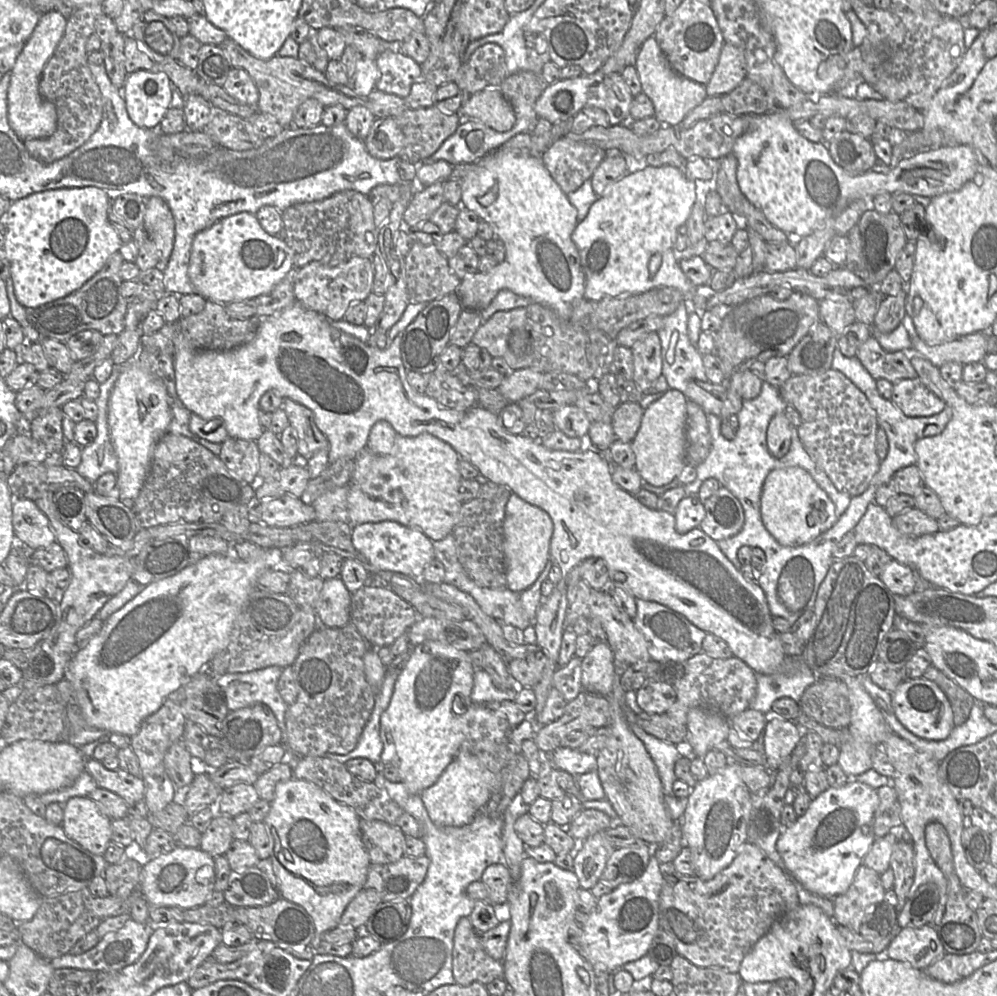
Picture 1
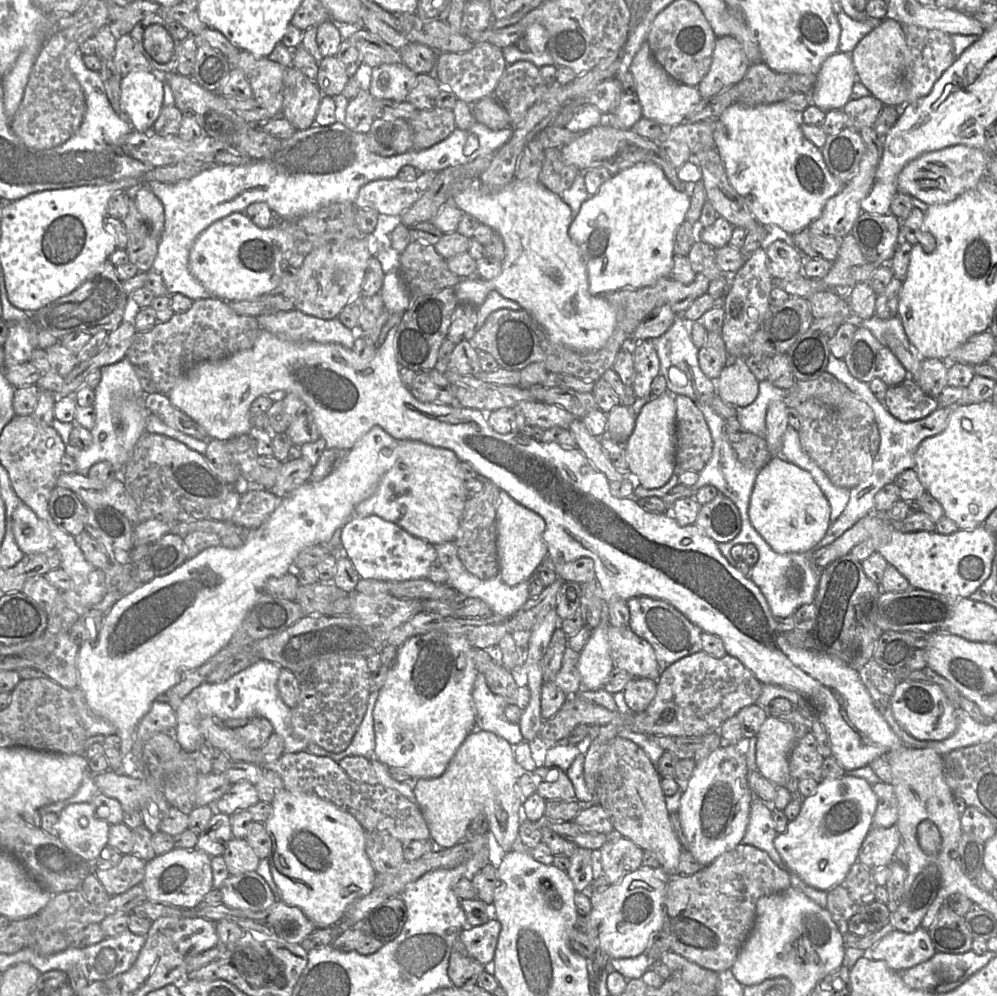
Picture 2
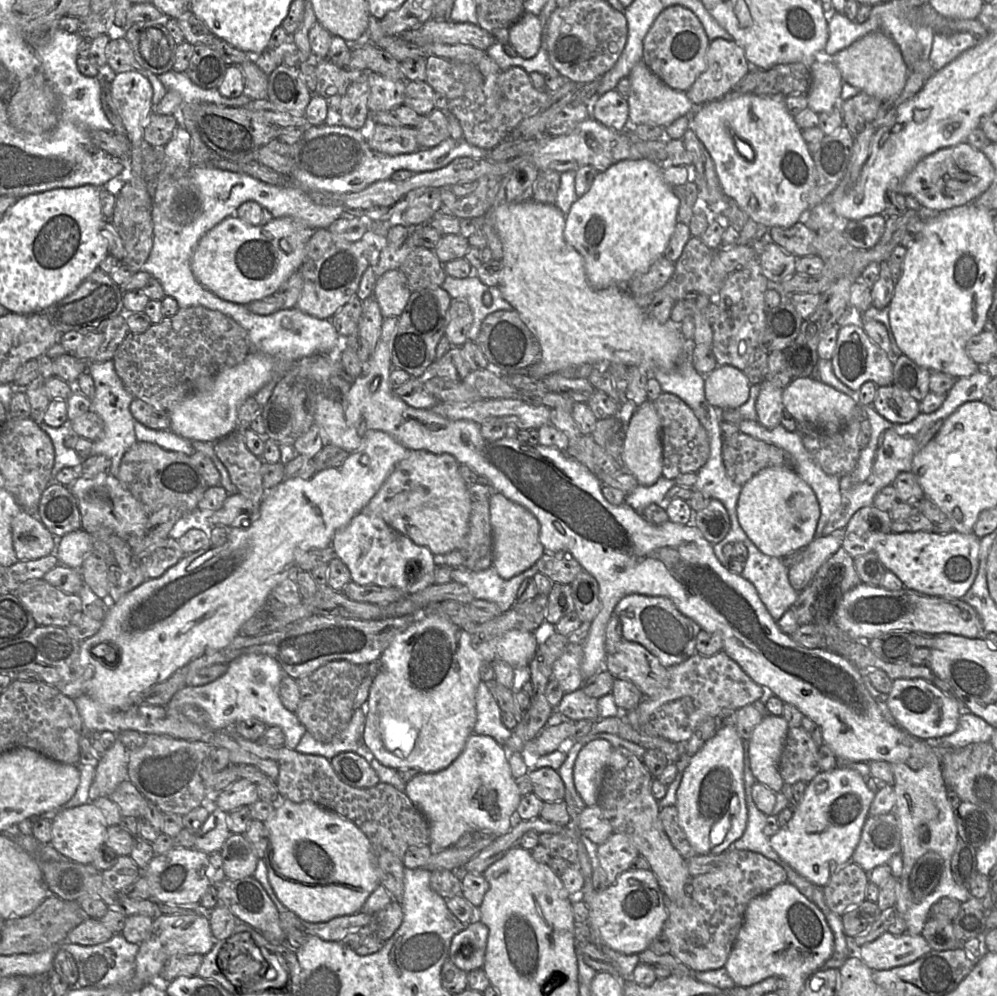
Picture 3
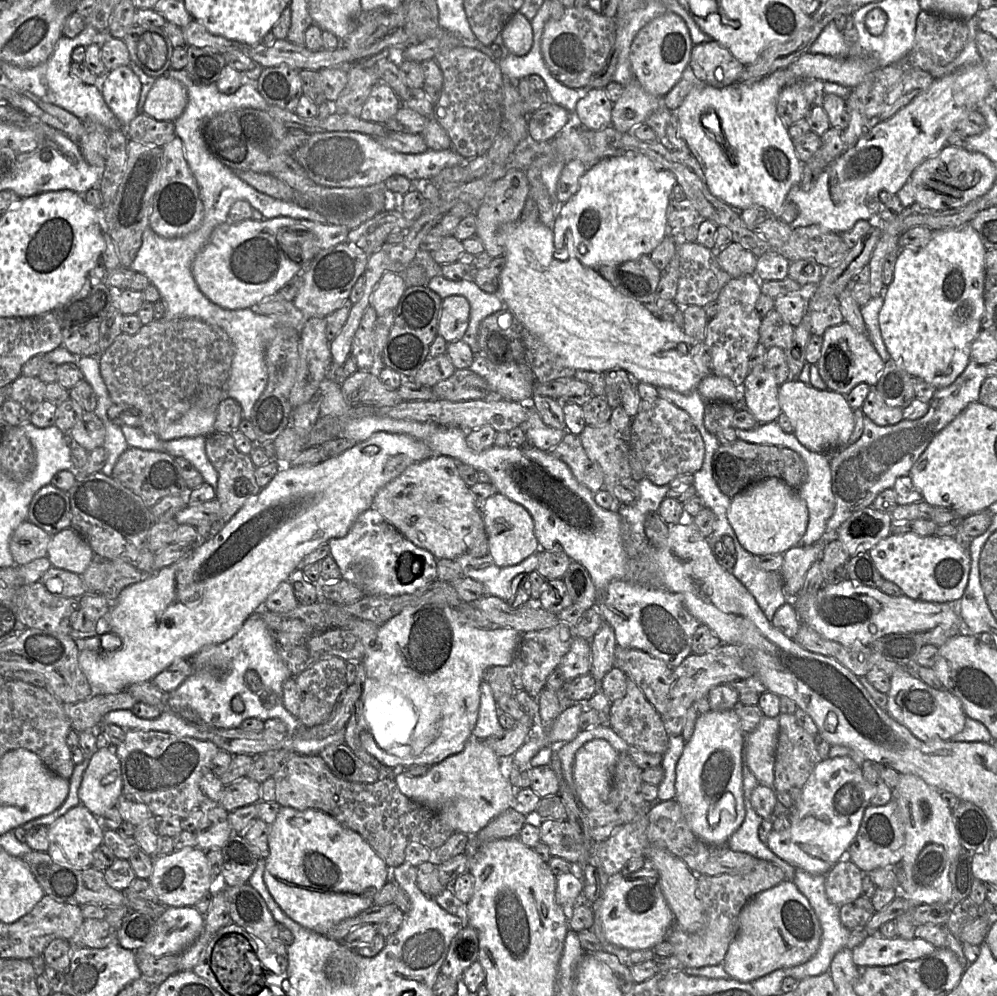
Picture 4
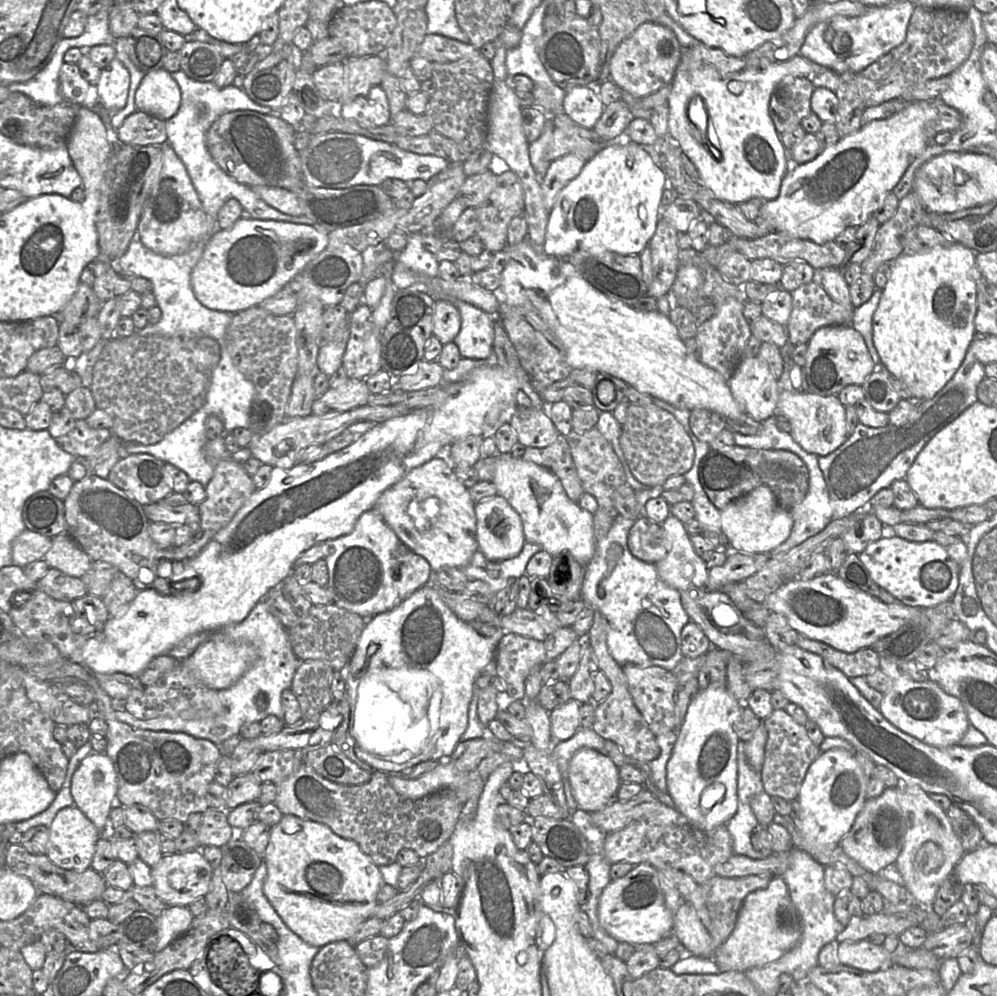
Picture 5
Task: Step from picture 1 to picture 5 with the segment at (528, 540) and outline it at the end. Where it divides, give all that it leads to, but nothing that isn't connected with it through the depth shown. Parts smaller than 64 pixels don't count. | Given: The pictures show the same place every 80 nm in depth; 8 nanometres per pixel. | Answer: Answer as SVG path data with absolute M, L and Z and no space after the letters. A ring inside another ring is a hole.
M494 495L475 503L478 549L491 561L512 559L522 551L526 539L520 515L501 496Z

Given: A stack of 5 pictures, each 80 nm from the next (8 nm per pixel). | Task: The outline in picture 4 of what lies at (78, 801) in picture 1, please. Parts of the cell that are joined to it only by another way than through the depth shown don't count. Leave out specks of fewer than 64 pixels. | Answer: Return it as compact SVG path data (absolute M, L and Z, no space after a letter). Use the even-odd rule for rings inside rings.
M82 804L71 808L59 817L48 828L49 848L48 854L58 864L85 869L92 866L94 852L104 841L105 828L87 807Z

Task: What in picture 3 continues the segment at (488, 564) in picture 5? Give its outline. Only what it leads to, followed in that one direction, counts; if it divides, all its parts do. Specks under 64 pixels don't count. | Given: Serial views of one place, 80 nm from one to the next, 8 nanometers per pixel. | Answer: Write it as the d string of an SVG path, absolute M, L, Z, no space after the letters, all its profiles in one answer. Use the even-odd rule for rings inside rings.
M459 550L434 557L436 565L444 564L450 568L452 581L465 585L474 599L495 603L502 613L509 611L516 604L518 590L523 581L533 578L539 571L535 564L513 578L504 580L493 565L478 572L470 570Z

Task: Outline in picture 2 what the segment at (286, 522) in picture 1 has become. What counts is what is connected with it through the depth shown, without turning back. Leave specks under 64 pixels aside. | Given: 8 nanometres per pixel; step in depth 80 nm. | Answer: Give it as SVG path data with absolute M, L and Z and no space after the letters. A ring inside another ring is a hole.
M250 488L243 492L231 522L247 529L258 528L280 505L283 495Z

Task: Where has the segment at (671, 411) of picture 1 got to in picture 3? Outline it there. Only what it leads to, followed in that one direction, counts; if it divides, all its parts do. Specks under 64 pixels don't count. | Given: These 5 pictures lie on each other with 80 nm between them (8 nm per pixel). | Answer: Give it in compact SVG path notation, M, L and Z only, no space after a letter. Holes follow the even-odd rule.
M652 401L639 406L625 426L623 465L627 471L634 475L638 485L652 486L662 477L661 422Z

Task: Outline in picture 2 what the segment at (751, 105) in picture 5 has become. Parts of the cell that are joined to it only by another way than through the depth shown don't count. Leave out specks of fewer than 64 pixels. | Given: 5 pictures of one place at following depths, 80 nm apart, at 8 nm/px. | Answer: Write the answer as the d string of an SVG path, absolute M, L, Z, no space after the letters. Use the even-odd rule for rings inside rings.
M884 18L864 36L852 50L851 59L857 80L884 105L902 107L906 104L907 90L912 77L912 55L906 44L902 24ZM783 101L758 106L744 106L735 102L715 120L715 148L724 163L728 180L756 220L769 230L776 229L782 236L791 236L808 228L820 216L827 201L843 188L844 183L828 170L821 149L804 137L798 113Z

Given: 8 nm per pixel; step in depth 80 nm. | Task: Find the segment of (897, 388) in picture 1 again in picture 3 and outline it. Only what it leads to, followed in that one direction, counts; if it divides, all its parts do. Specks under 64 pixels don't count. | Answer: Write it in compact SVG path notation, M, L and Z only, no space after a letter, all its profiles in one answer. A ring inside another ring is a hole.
M889 385L878 386L872 406L889 422L905 424L920 414L919 404L920 401Z

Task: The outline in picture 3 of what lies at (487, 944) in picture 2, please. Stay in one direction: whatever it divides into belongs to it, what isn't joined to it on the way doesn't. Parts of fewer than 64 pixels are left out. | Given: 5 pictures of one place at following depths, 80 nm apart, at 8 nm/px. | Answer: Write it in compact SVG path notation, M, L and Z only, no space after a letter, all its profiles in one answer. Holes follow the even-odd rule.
M481 921L467 925L465 929L454 935L448 958L455 966L466 972L482 968L488 934L488 927Z

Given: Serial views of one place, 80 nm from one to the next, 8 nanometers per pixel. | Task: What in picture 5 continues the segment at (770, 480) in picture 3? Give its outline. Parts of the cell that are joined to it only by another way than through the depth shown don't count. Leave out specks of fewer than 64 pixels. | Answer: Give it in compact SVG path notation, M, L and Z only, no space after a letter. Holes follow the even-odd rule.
M761 485L721 511L721 527L730 549L744 553L769 553L787 540L793 518L790 510L780 506L771 488Z

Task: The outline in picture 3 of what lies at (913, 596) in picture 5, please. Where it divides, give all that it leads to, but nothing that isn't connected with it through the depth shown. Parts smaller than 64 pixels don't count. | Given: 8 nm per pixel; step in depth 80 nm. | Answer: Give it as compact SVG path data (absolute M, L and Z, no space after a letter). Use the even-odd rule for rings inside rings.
M956 531L949 534L934 532L888 533L875 546L875 552L885 569L893 572L904 584L904 588L930 596L963 598L975 581L979 568L980 538L974 533L961 534Z

